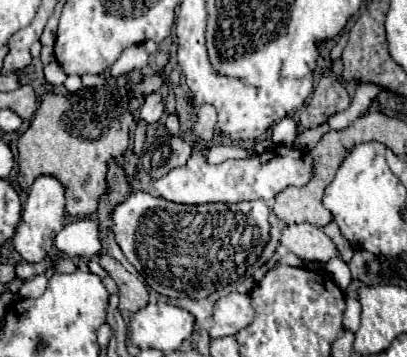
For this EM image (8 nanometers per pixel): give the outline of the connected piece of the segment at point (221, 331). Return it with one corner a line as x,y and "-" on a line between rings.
230,292
228,296
220,298
214,304
210,338
234,336
238,330
250,324
252,318
254,318
254,310
250,304
250,296
240,292

